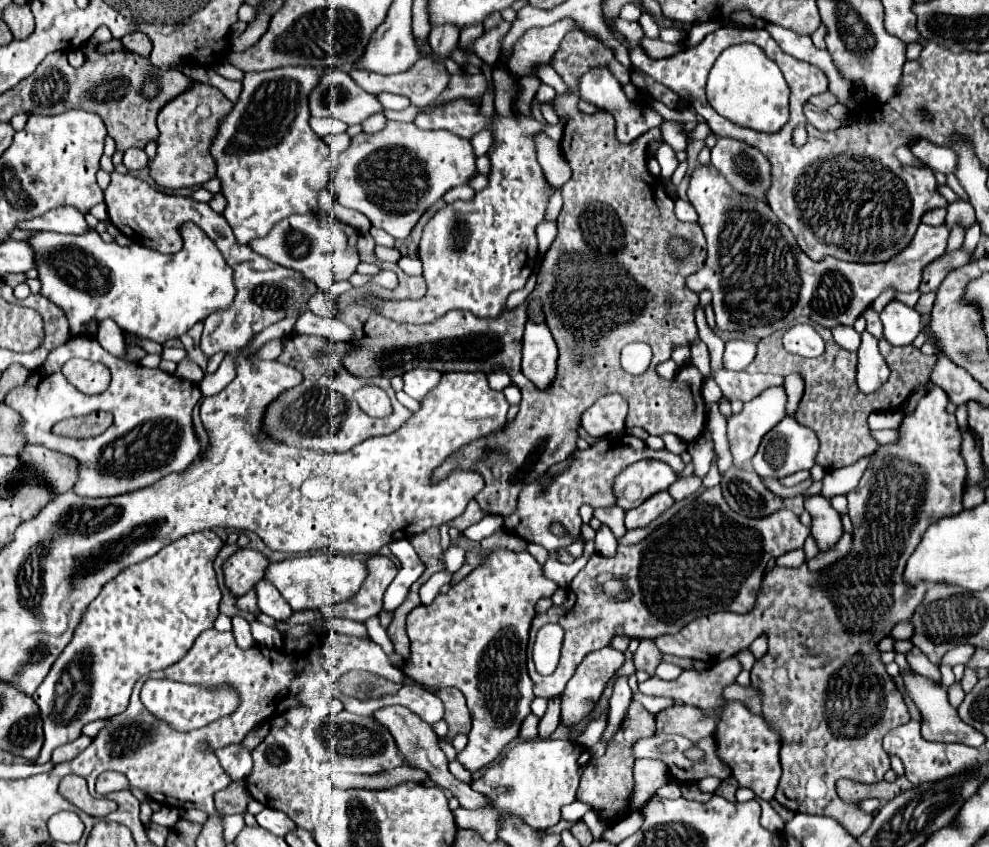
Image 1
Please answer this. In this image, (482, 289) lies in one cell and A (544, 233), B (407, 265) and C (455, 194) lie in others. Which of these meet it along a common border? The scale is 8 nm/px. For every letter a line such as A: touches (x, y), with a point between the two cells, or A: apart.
A: touches (537, 239)
B: touches (422, 264)
C: touches (463, 200)

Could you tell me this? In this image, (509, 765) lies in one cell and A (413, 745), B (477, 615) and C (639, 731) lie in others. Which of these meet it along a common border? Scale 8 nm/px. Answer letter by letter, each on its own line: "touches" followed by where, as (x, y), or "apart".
A: touches (479, 792)
B: touches (492, 762)
C: touches (578, 782)

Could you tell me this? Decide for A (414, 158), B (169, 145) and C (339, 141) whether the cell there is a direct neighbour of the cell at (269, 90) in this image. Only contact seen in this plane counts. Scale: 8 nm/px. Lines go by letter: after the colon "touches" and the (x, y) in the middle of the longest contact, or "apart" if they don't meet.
A: touches (332, 169)
B: touches (213, 137)
C: touches (328, 146)

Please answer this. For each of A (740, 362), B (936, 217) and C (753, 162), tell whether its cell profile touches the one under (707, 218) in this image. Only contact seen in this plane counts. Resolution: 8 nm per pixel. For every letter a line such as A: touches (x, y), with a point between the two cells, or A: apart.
A: touches (750, 338)
B: touches (932, 225)
C: touches (734, 188)

